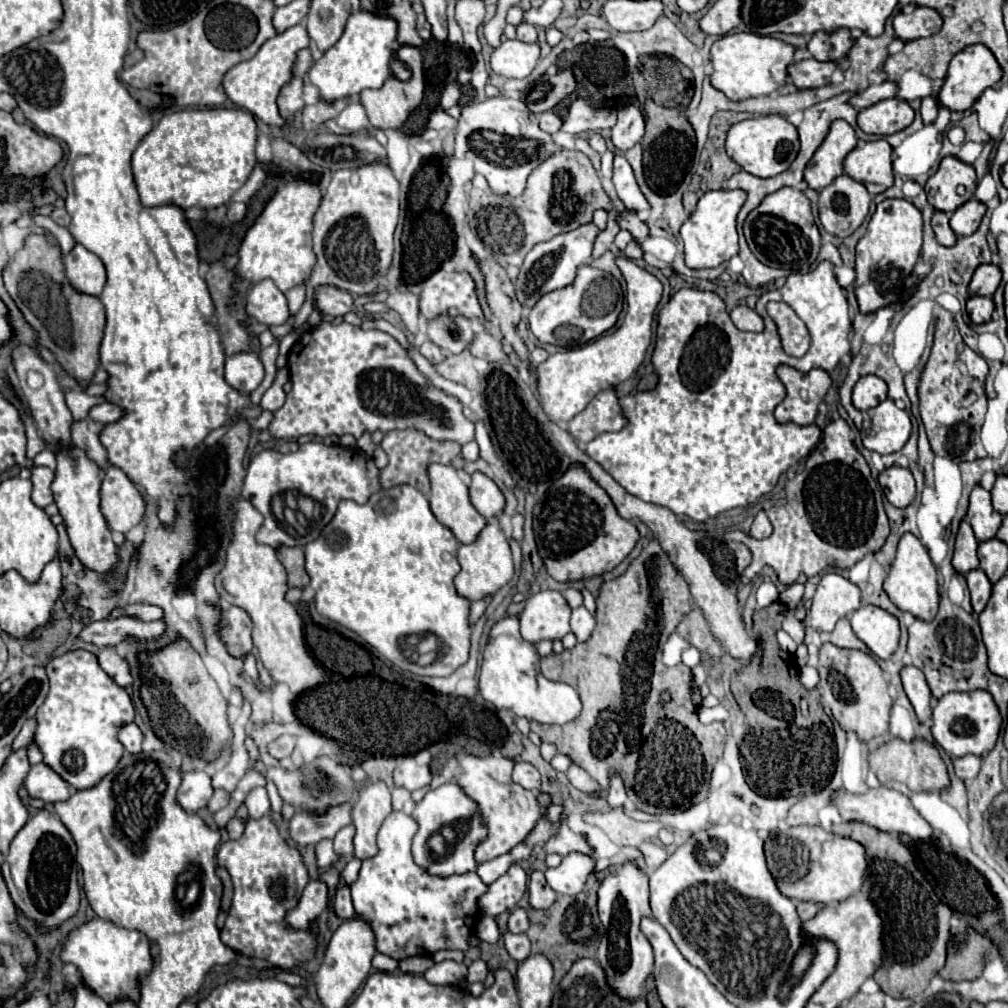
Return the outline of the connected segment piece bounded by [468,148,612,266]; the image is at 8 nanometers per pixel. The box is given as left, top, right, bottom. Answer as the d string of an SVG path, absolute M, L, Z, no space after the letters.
M558 150L540 166L536 166L528 178L528 186L518 198L496 196L484 176L476 174L468 192L470 212L476 234L486 246L492 248L496 258L512 266L522 266L524 256L538 242L546 242L558 234L572 232L578 226L590 224L596 210L612 210L612 200L604 192L596 168L590 158L580 150Z

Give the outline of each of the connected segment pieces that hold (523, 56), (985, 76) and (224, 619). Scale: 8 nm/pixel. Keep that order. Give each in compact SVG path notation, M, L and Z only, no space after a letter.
M505 39L490 56L490 68L504 78L526 78L540 58L538 44L524 44L518 39Z
M974 44L974 46L968 46L964 50L960 50L952 62L950 62L950 68L948 68L948 74L944 78L944 84L940 88L940 94L936 96L936 102L952 112L964 112L968 108L972 108L972 104L978 100L978 96L986 90L986 88L992 88L1000 82L1002 78L1002 68L1000 64L996 62L996 58L992 56L992 52L982 46L982 44Z
M236 606L220 608L218 636L228 644L228 650L234 658L244 658L252 652L252 620L250 616Z

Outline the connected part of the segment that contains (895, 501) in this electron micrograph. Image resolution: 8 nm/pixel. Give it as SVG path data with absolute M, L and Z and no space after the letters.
M890 466L886 468L880 478L878 478L888 502L896 508L906 508L914 496L916 496L916 484L914 484L914 476L908 468L898 468L898 466Z

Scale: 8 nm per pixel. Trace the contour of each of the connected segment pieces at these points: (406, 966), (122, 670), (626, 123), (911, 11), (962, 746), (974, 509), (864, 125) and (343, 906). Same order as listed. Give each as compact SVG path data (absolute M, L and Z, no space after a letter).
M412 956L412 958L404 958L400 962L400 970L402 972L410 972L410 974L426 972L430 966L434 966L434 962L428 956Z
M104 648L98 656L98 664L100 668L120 686L120 688L126 688L128 684L132 684L132 678L130 678L130 672L128 672L128 664L126 660L122 660L114 648Z
M624 106L618 110L618 122L612 128L612 144L626 152L644 136L644 116L638 106Z
M907 4L894 16L892 26L894 26L896 38L910 42L910 40L918 40L918 38L936 34L942 28L942 18L932 8Z
M948 692L948 696L942 696L932 714L932 736L938 746L946 750L952 758L960 758L966 754L976 754L984 756L988 754L1000 734L1002 726L1002 716L988 692Z
M976 486L970 494L970 508L966 520L972 526L978 542L992 540L1002 524L1002 516L992 508L990 492L986 492L982 486Z
M888 98L882 100L870 108L860 110L858 114L858 126L866 134L878 134L878 136L890 136L894 132L904 130L914 120L914 110L908 106L908 102L900 98Z
M340 888L336 892L336 900L334 900L334 912L340 920L350 920L354 916L354 906L350 900L350 890L348 888Z

